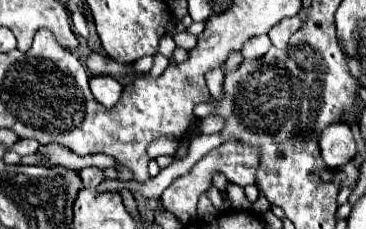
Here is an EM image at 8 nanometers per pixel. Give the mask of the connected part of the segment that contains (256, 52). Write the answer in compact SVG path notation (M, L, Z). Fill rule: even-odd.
M255 36L249 42L245 42L245 46L241 48L241 54L243 58L251 58L251 60L261 58L269 50L269 46L271 46L271 40L267 36Z

